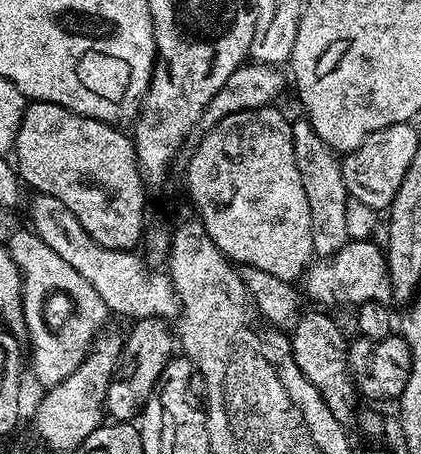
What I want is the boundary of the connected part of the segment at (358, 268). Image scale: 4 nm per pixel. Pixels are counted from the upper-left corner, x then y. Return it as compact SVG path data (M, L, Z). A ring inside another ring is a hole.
M350 239L334 257L314 260L313 264L305 271L303 286L304 296L313 301L322 301L325 305L333 305L336 301L346 301L350 307L362 305L365 301L374 300L380 289L384 290L387 285L387 266L385 255L380 244L376 245L373 239Z

